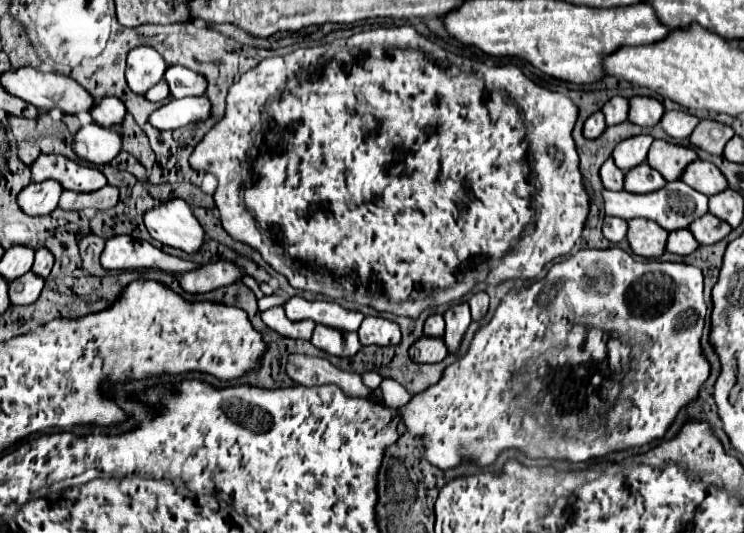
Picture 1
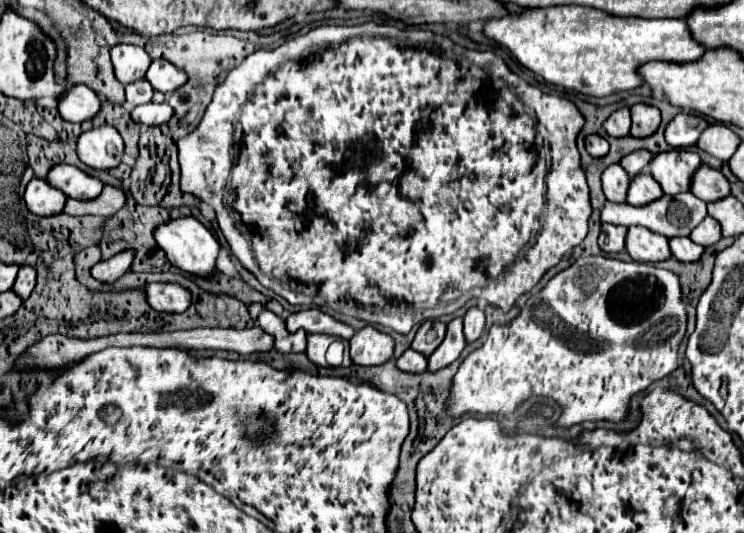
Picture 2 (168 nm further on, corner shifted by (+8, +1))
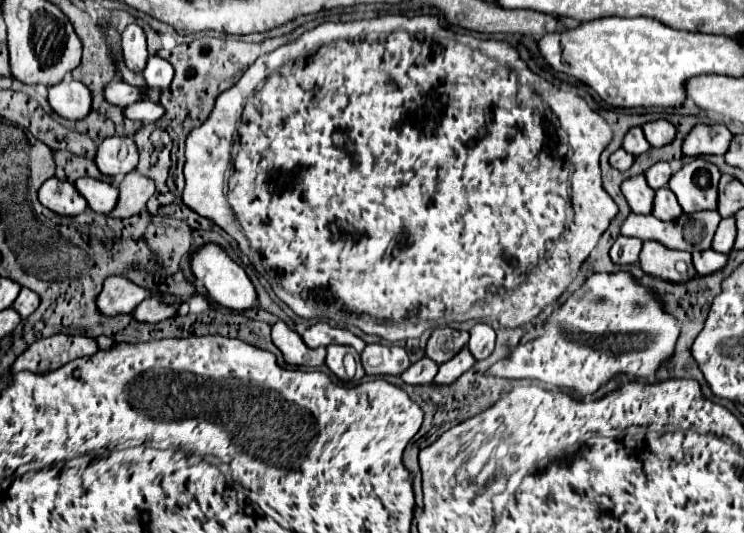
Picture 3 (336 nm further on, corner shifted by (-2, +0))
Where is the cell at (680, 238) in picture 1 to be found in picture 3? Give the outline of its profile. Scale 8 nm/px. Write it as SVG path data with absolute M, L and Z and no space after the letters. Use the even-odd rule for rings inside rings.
M713 249L693 253L693 265L699 275L709 275L711 271L719 271L725 263L727 263L727 255L717 253Z

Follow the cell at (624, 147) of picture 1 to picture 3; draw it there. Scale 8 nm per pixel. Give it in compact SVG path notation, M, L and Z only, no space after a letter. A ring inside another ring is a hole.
M659 161L659 163L653 163L647 171L645 171L645 177L647 177L647 183L651 189L659 189L659 187L665 187L669 177L671 177L671 169L669 169L669 163L665 161Z

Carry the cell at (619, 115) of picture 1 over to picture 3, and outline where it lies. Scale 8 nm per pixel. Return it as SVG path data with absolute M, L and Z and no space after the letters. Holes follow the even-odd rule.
M631 127L631 129L627 131L627 135L625 135L625 139L623 139L623 149L625 149L627 153L635 155L635 157L641 155L641 153L645 153L645 151L649 149L649 143L647 143L641 127Z

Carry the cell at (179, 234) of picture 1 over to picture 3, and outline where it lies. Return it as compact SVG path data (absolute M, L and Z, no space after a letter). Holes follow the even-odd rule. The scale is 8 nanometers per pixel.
M203 243L191 253L191 271L199 283L207 289L209 297L217 301L223 307L229 307L233 311L251 309L257 305L257 293L253 283L249 281L247 273L227 255L227 251L217 243Z

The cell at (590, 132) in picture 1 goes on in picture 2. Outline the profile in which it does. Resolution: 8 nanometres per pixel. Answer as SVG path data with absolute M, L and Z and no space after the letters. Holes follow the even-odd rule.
M587 136L585 146L587 146L587 152L593 158L603 158L609 152L609 142L605 138L601 138L601 136Z

